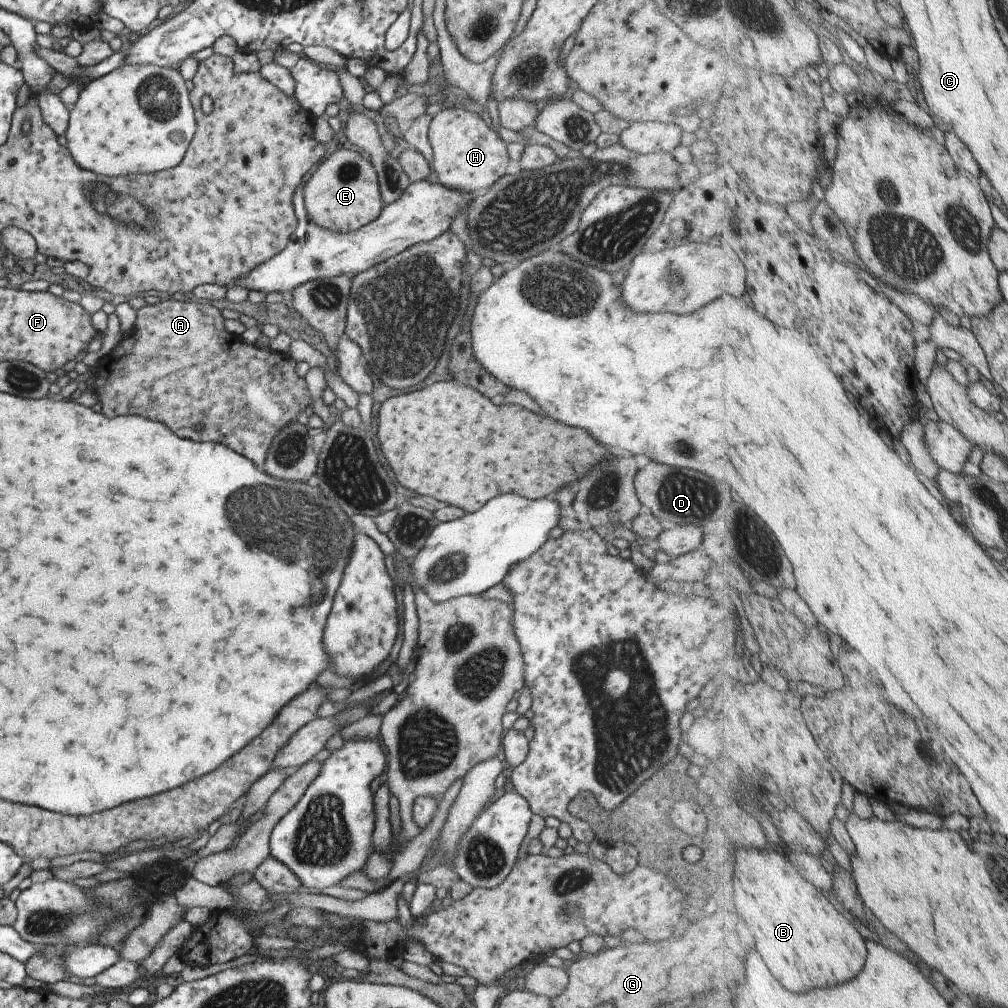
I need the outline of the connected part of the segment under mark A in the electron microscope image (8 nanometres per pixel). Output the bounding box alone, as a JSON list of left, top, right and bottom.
[89,298,311,469]

